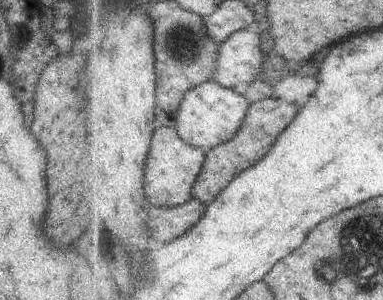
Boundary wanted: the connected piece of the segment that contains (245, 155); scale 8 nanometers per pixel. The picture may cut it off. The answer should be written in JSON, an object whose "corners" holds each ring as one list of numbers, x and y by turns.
{"corners":[[270,98,251,103,245,121,241,124,243,126,241,134,237,134,237,138,233,138,227,144,215,146,211,152,205,151,205,163,200,173,201,182,197,182,197,198,207,204,215,202,215,198,231,184,231,180,237,174,245,172,247,168,257,164,261,158,265,158,265,154,271,152,279,134,297,118,297,114,299,114,297,104,289,104,283,100]]}

